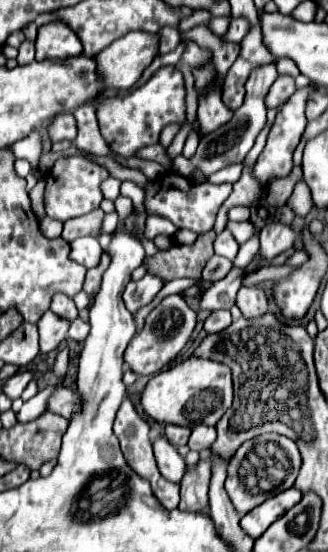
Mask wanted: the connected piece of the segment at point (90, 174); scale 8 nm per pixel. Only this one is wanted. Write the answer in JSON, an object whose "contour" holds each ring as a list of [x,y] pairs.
{"contour":[[[61,156],[55,166],[51,168],[53,176],[45,176],[45,212],[49,218],[55,220],[69,220],[69,218],[77,218],[83,214],[89,214],[91,210],[99,208],[103,194],[101,194],[101,182],[109,178],[109,172],[81,156]]]}

